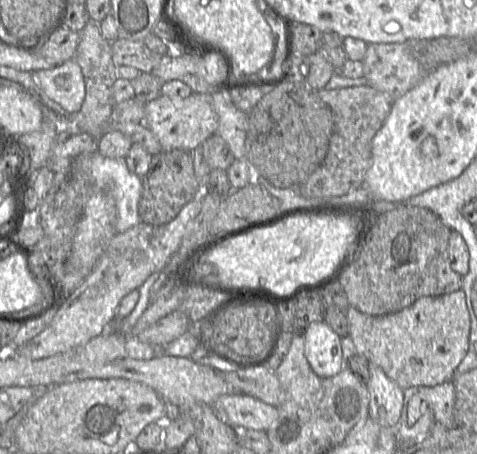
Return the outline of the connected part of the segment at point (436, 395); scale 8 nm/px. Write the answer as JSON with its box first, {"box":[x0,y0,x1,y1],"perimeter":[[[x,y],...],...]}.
{"box":[403,381,457,430],"perimeter":[[[447,381],[434,387],[414,386],[404,389],[403,406],[413,394],[418,394],[433,412],[434,422],[441,423],[447,430],[457,427],[453,409],[455,403],[455,388],[452,381]]]}

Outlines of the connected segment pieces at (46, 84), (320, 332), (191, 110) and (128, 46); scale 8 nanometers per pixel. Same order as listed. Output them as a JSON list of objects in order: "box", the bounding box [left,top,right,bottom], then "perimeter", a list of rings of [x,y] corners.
[{"box":[32,58,85,112],"perimeter":[[[74,58],[32,74],[38,86],[66,112],[79,112],[85,99],[85,81],[81,67]]]},{"box":[304,321,346,378],"perimeter":[[[324,321],[313,322],[307,328],[304,352],[312,370],[323,378],[337,375],[346,365],[341,337]]]},{"box":[144,93,218,152],"perimeter":[[[192,93],[186,98],[181,98],[160,94],[145,104],[144,123],[157,137],[163,151],[182,149],[192,152],[216,132],[218,116],[212,106],[210,95]]]},{"box":[111,38,162,72],"perimeter":[[[118,38],[111,42],[112,59],[116,66],[132,66],[140,72],[151,72],[162,60],[143,41]]]}]

